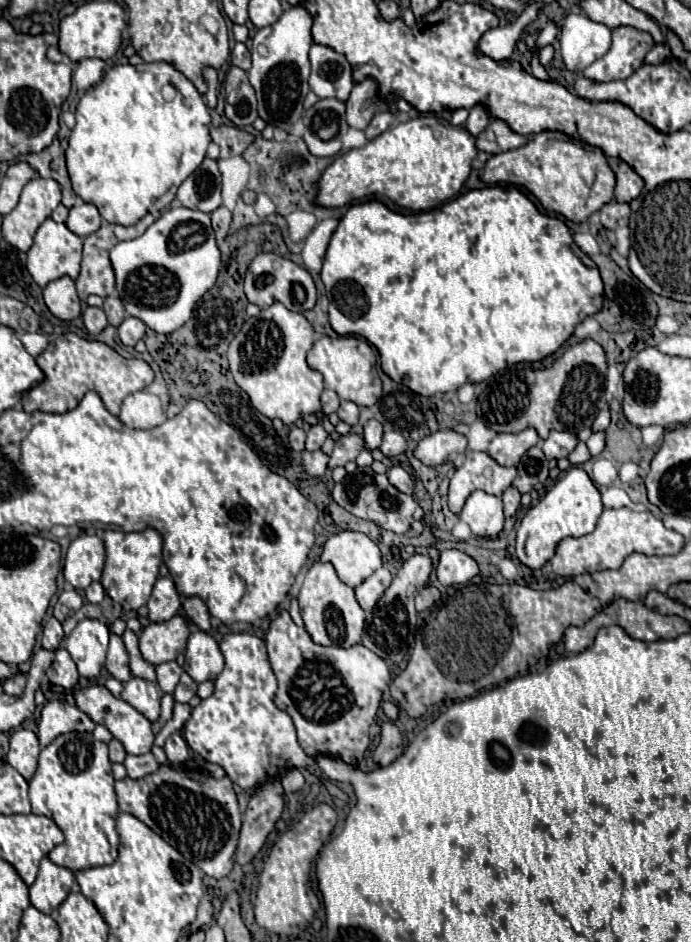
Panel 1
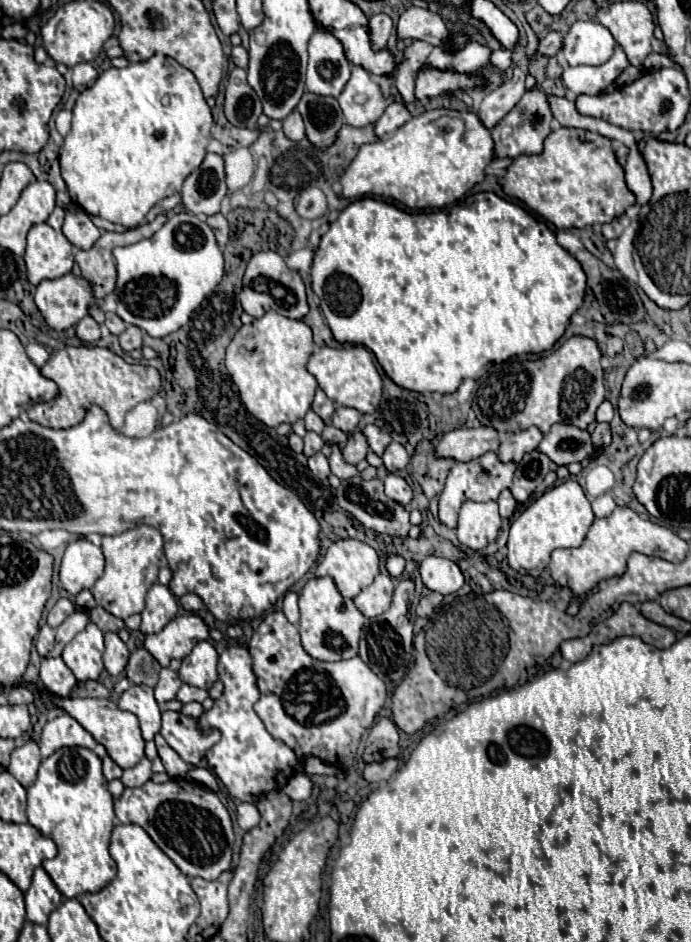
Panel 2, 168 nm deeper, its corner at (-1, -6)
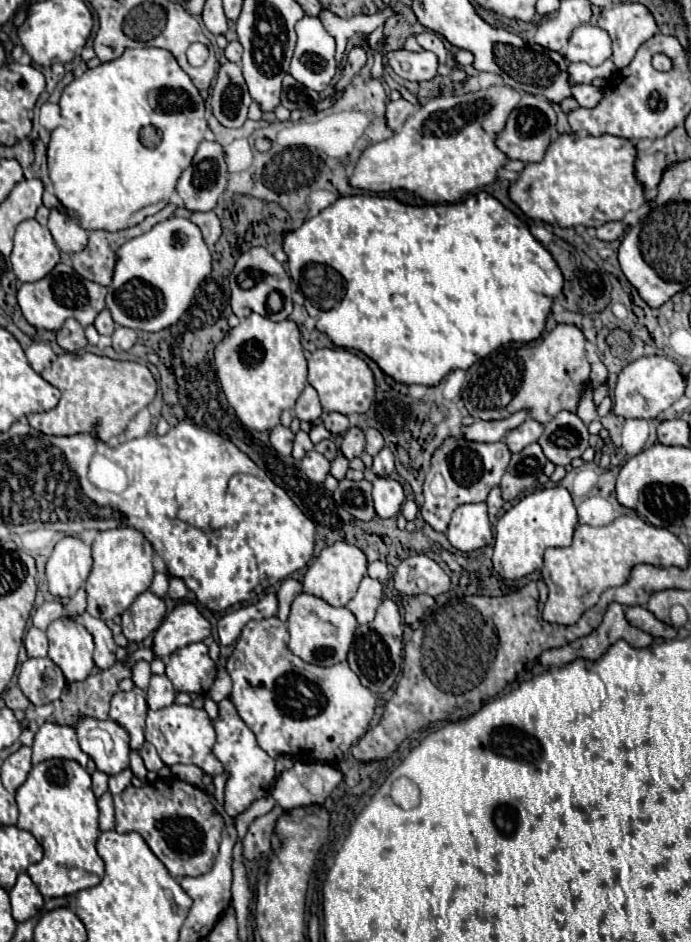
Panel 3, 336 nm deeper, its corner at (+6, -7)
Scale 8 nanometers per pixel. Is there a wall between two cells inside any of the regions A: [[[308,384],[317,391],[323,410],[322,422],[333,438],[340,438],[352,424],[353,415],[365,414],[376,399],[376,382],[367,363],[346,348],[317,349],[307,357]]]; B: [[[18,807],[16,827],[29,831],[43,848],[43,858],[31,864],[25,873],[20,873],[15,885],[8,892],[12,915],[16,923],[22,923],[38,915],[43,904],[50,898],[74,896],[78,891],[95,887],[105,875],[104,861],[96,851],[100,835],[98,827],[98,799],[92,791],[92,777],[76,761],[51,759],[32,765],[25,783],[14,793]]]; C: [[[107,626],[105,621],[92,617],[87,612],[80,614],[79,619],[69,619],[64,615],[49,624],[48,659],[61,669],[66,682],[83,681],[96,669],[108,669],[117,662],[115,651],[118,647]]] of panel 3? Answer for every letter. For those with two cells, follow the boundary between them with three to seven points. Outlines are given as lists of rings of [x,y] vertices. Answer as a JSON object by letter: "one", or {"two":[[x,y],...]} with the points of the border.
{"A":{"two":[[323,413],[326,411],[341,412],[350,417]]},"B":{"two":[[26,872],[34,886],[45,900]]},"C":{"two":[[79,619],[91,636],[93,643],[91,655],[96,668]]}}

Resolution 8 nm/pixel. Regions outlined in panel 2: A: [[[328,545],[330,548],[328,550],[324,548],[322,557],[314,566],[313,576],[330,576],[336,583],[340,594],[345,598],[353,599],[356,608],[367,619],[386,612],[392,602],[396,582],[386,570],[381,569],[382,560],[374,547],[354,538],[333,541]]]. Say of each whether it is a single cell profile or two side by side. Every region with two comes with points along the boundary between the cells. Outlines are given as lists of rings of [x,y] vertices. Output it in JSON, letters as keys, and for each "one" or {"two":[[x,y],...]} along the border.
{"A":{"two":[[382,570],[367,585],[352,598]]}}

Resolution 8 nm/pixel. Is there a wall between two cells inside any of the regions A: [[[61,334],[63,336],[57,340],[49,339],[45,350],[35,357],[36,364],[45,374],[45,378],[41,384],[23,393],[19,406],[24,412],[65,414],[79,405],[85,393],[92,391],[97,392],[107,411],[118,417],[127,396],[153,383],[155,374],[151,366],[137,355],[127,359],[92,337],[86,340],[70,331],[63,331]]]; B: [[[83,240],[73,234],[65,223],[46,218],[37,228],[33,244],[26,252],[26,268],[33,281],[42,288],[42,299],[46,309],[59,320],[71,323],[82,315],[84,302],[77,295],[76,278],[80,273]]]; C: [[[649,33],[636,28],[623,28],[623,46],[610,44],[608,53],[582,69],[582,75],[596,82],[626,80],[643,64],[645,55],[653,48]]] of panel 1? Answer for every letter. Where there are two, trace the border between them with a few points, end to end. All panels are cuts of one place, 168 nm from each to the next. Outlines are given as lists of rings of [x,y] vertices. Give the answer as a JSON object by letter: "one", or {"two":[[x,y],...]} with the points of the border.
{"A":"one","B":{"two":[[75,281],[69,275],[61,275],[52,279],[42,289]]},"C":"one"}

